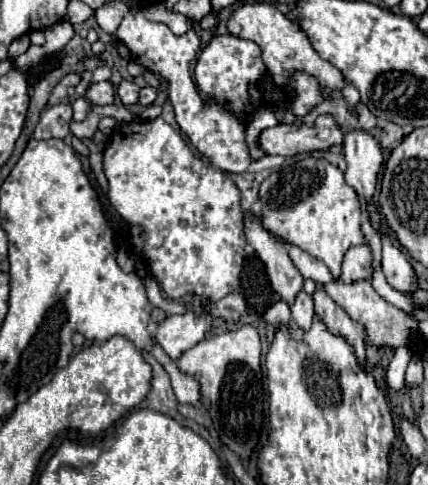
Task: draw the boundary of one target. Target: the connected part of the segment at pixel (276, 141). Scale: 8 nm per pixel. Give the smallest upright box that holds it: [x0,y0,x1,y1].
[260,115,344,157]

